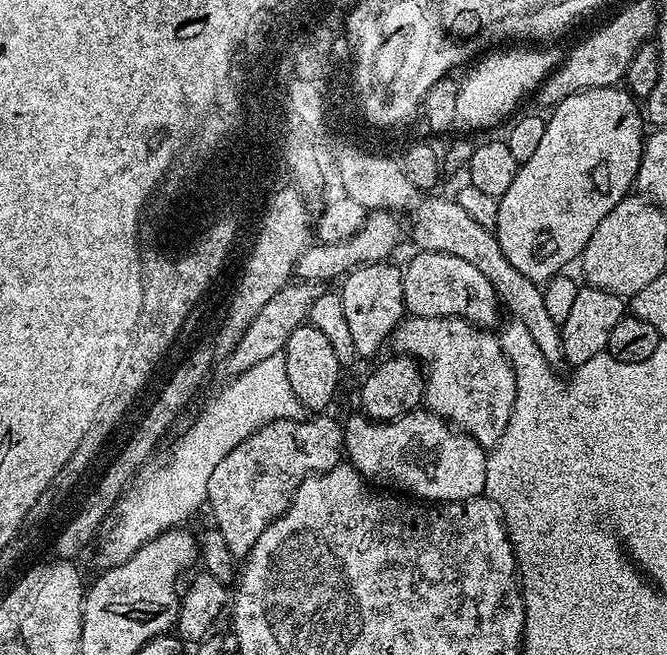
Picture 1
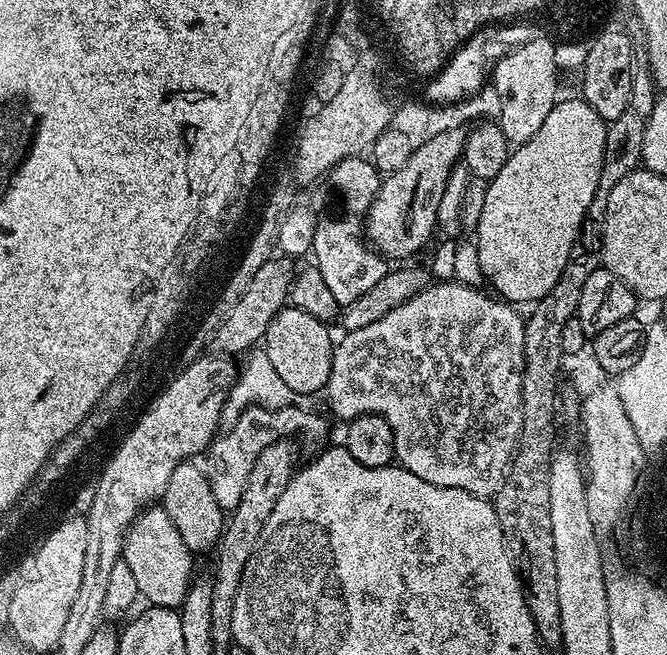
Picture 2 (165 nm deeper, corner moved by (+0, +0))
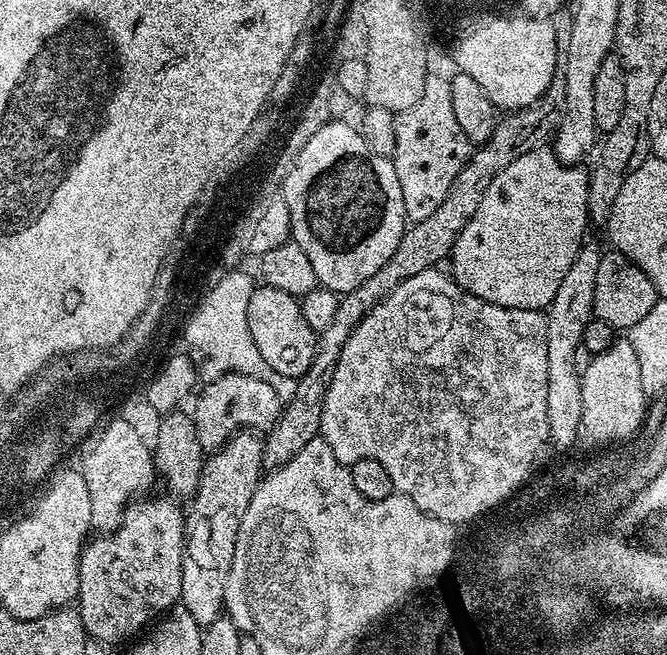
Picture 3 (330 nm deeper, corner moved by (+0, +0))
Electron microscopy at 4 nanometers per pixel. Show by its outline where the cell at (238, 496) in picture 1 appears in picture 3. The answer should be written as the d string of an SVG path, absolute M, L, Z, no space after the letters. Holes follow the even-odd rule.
M228 372L225 376L217 376L209 381L201 390L196 405L190 408L198 442L205 453L216 452L227 442L230 434L241 430L267 430L278 422L282 401L278 394L274 394L274 386L270 386L270 382L262 382L258 378L250 378L237 372Z

